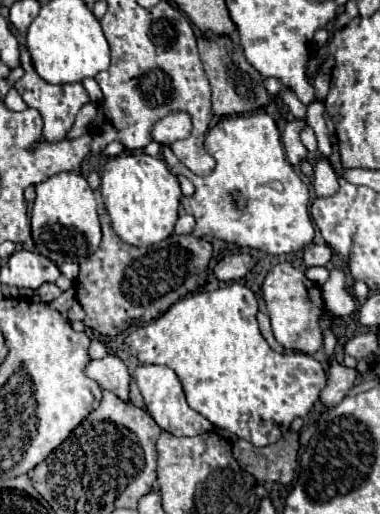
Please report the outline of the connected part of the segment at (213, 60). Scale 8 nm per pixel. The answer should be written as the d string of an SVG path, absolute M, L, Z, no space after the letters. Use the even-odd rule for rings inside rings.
M198 36L198 50L200 50L200 60L204 64L204 72L212 86L212 112L216 116L248 114L268 106L270 96L264 88L264 78L246 60L242 46L238 42L234 42L230 36L214 36L214 38Z

